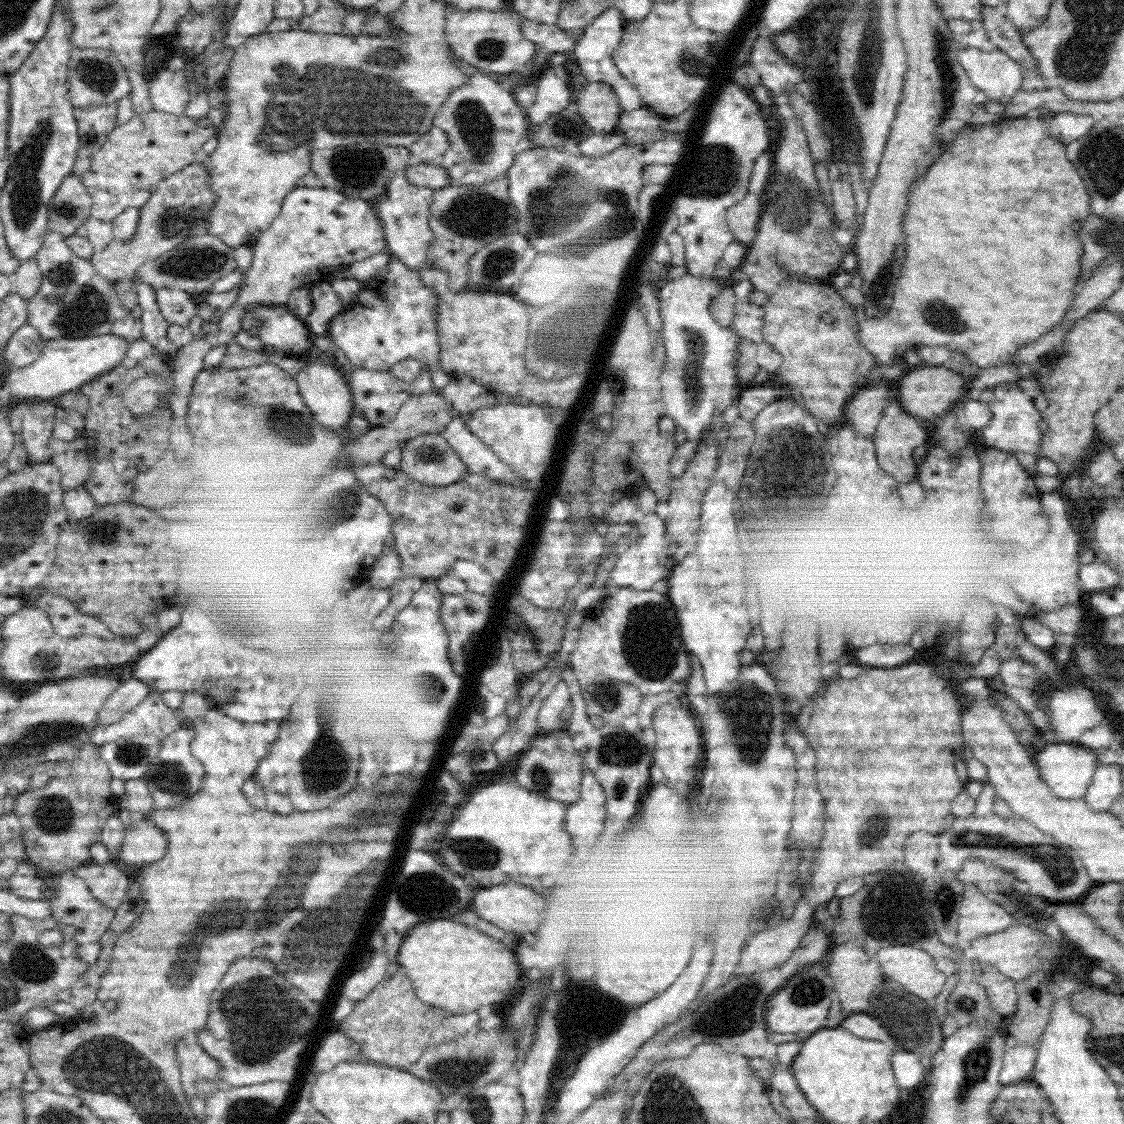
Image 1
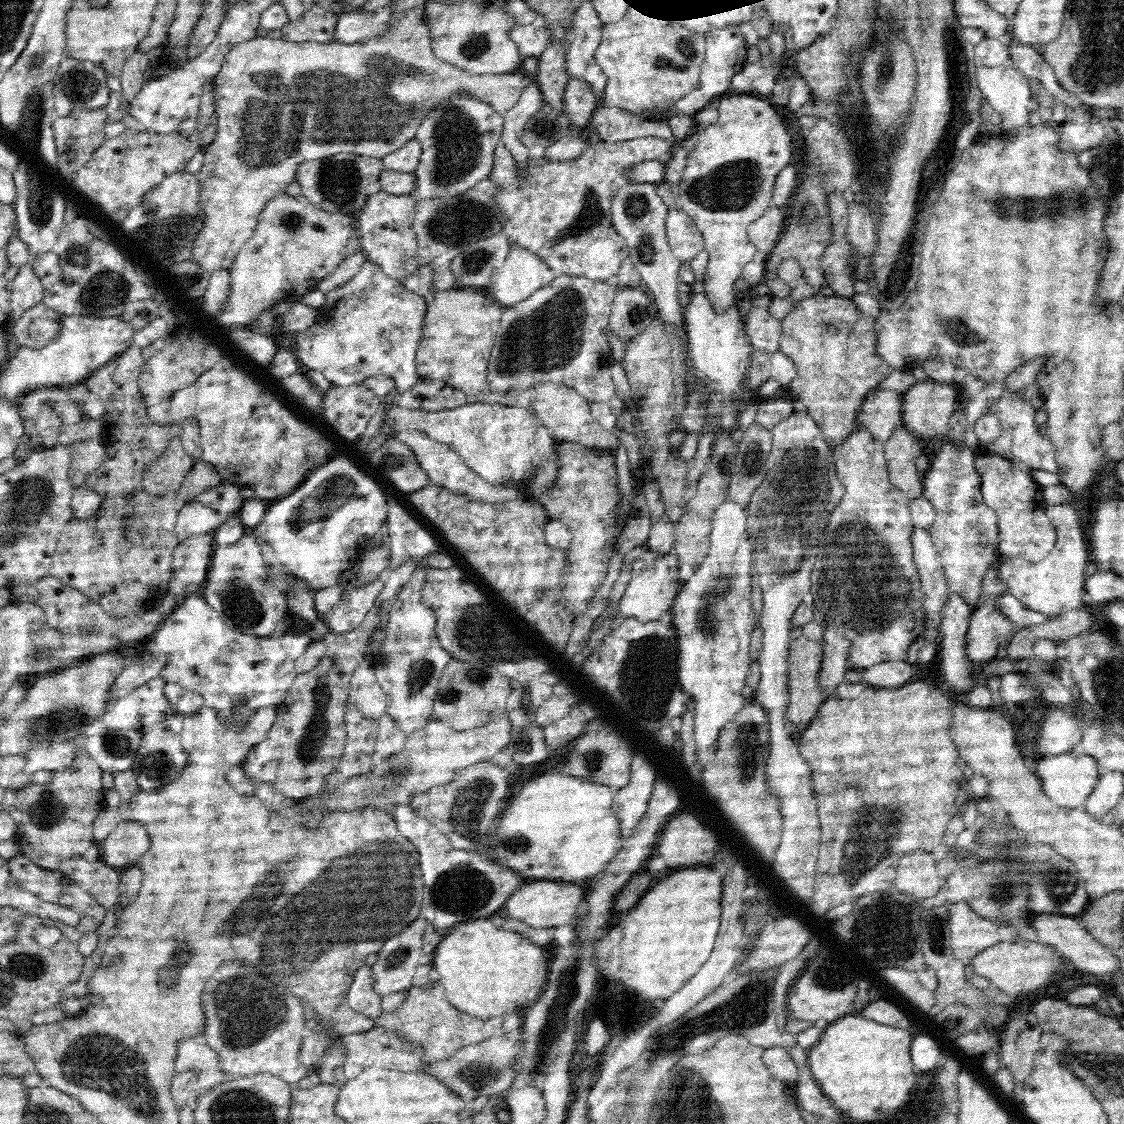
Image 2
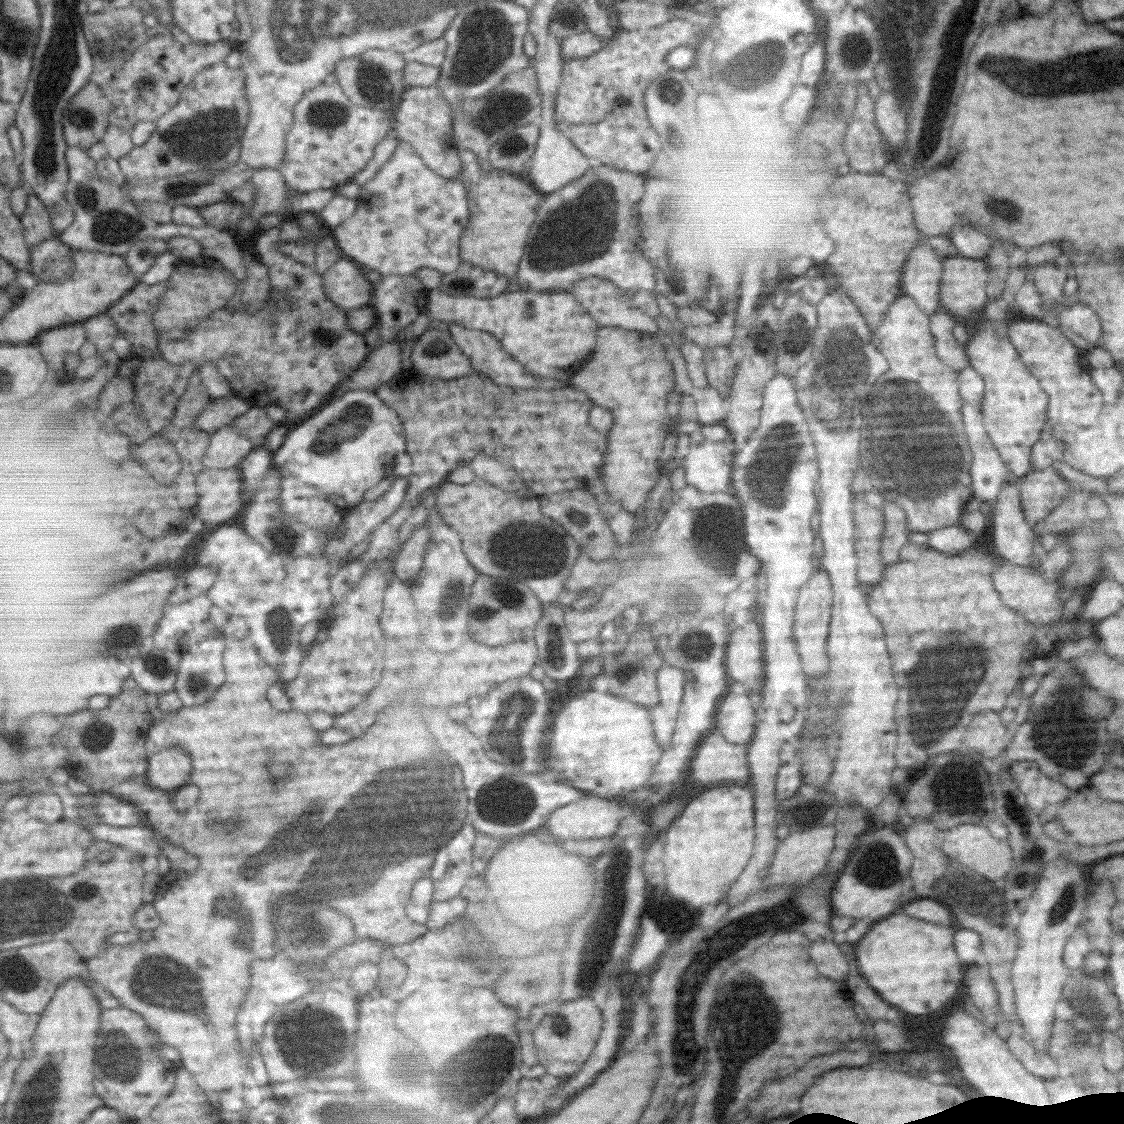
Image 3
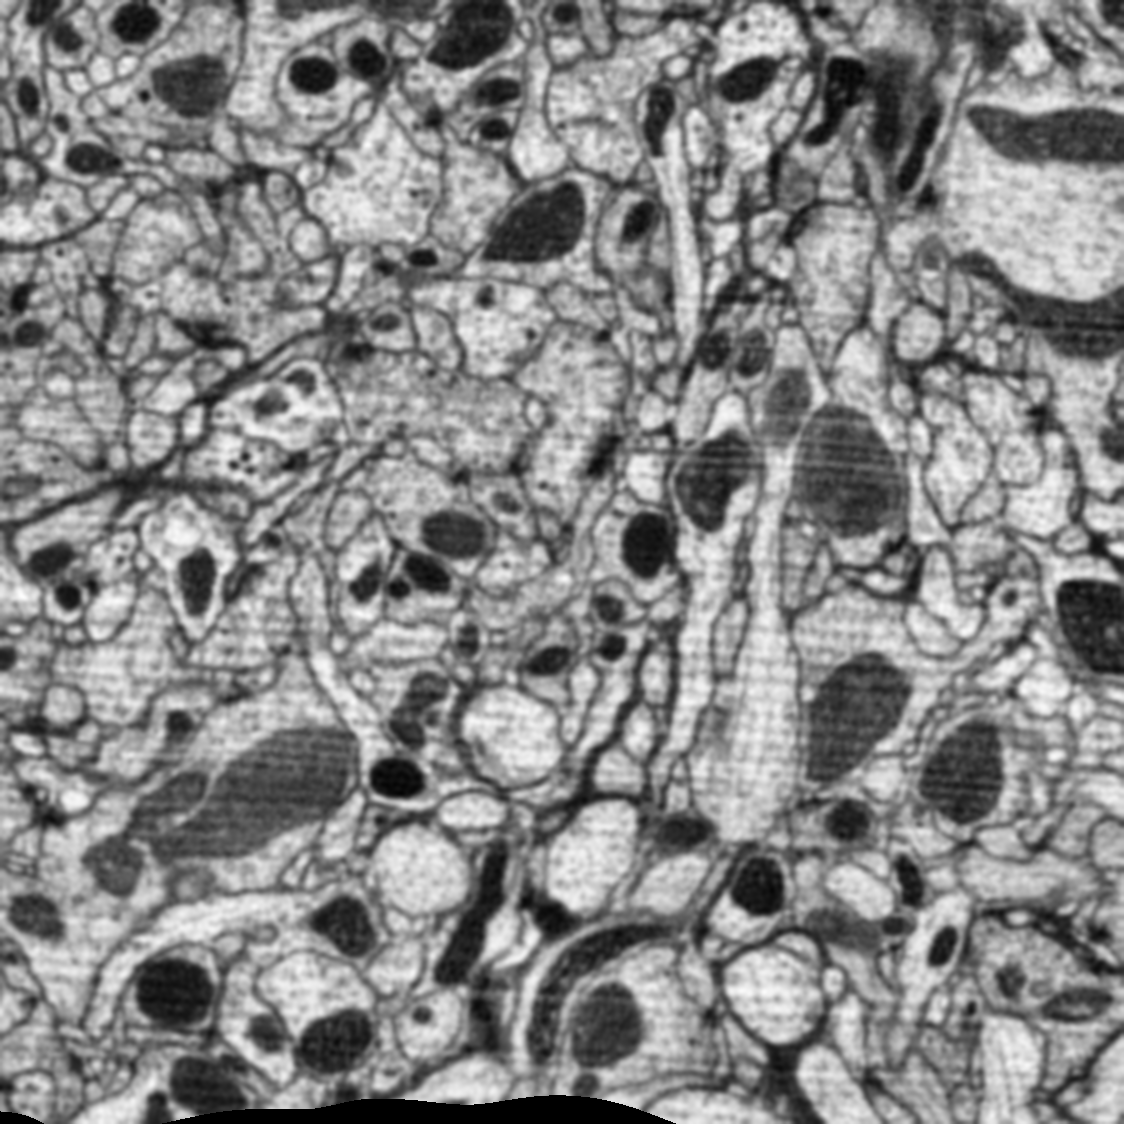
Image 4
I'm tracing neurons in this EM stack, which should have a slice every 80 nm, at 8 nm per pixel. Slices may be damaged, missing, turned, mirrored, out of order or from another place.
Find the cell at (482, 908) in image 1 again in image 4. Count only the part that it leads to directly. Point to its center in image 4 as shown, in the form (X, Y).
(469, 812)

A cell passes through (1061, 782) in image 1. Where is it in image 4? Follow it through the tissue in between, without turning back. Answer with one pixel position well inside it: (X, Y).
(1049, 684)

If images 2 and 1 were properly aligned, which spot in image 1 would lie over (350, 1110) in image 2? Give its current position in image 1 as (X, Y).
(322, 1107)

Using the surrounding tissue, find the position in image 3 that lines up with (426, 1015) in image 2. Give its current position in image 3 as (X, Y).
(479, 925)

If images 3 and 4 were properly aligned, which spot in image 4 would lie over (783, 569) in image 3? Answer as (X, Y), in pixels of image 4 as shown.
(704, 585)

